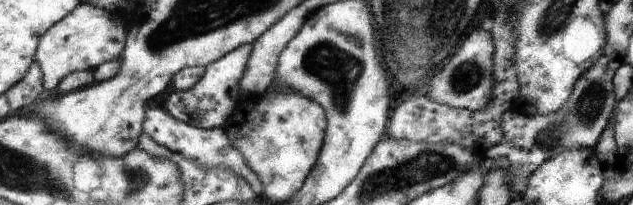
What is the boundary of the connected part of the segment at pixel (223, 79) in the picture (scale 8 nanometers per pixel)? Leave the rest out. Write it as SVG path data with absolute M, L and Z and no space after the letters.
M252 43L238 46L211 65L205 67L205 74L193 88L186 91L173 92L165 101L164 110L183 120L192 127L212 129L222 124L231 116L235 105L241 99L239 80L243 78L247 68L247 60L251 56Z

